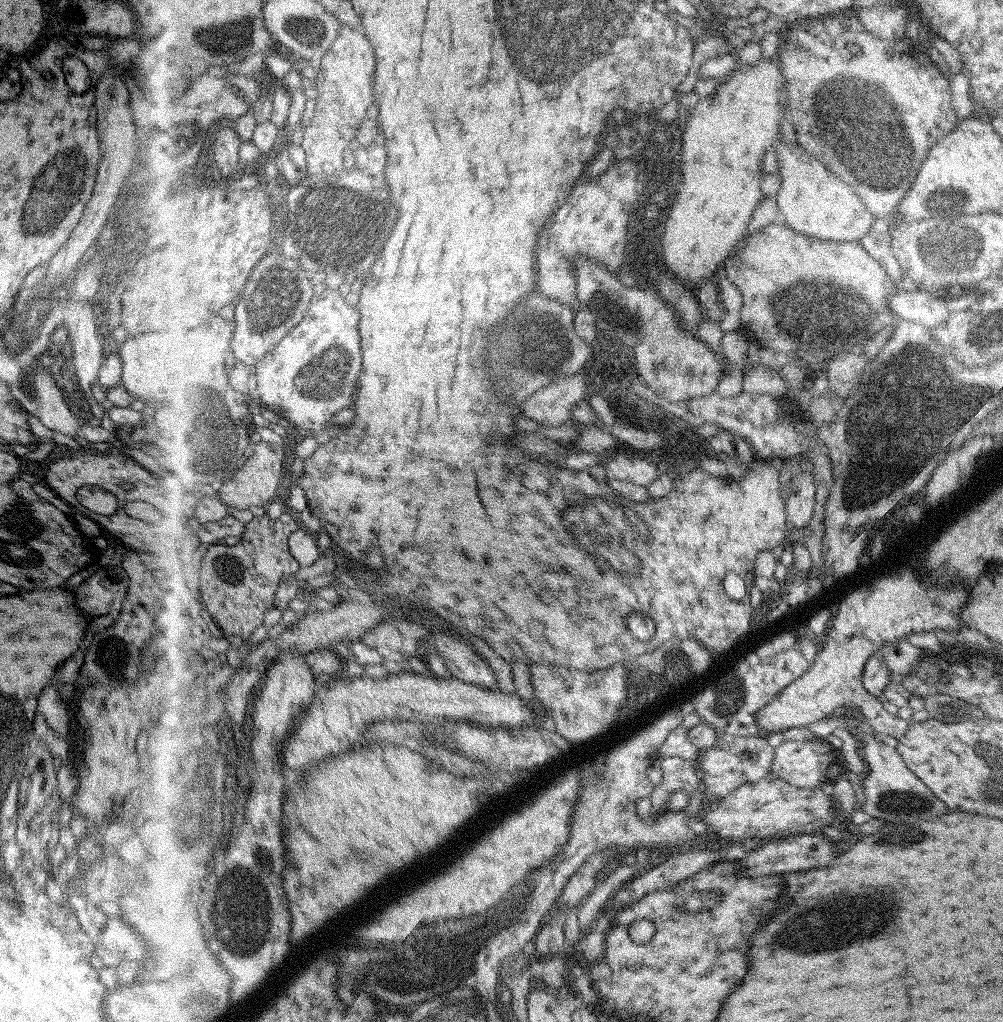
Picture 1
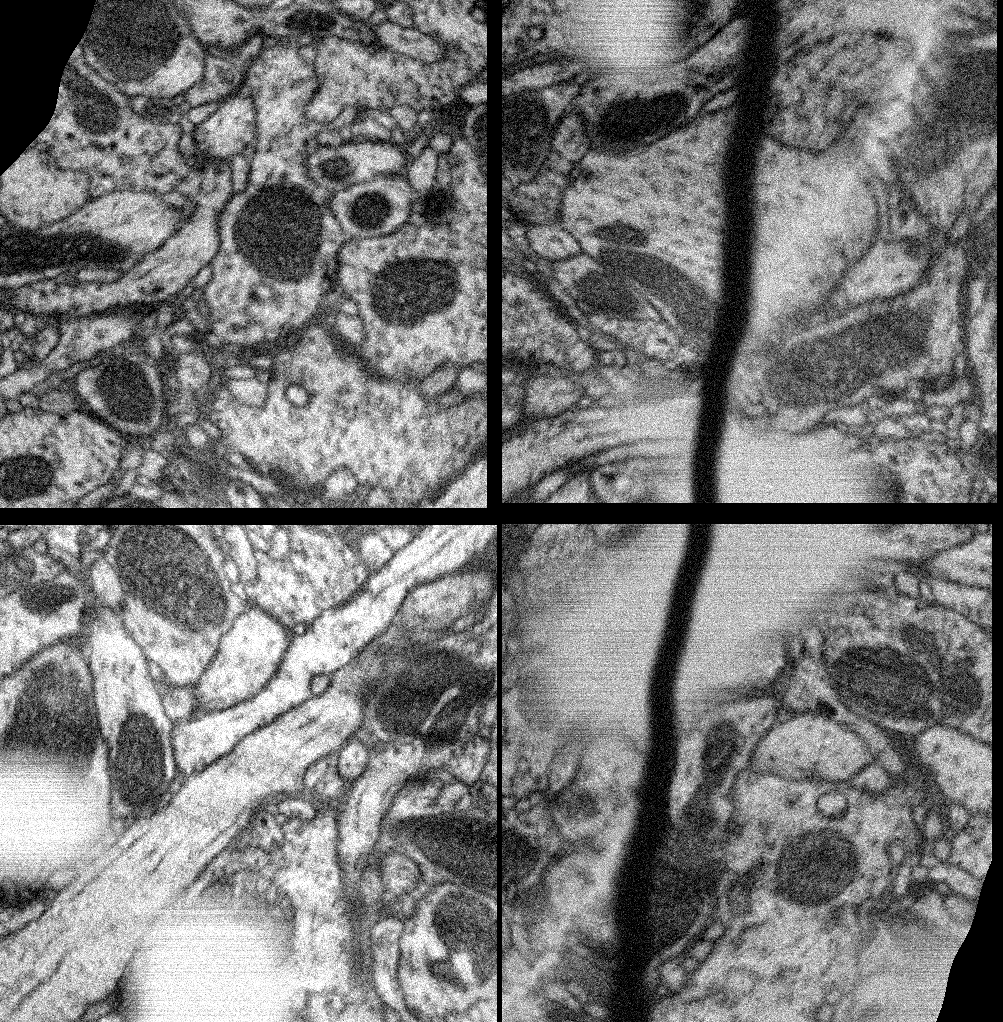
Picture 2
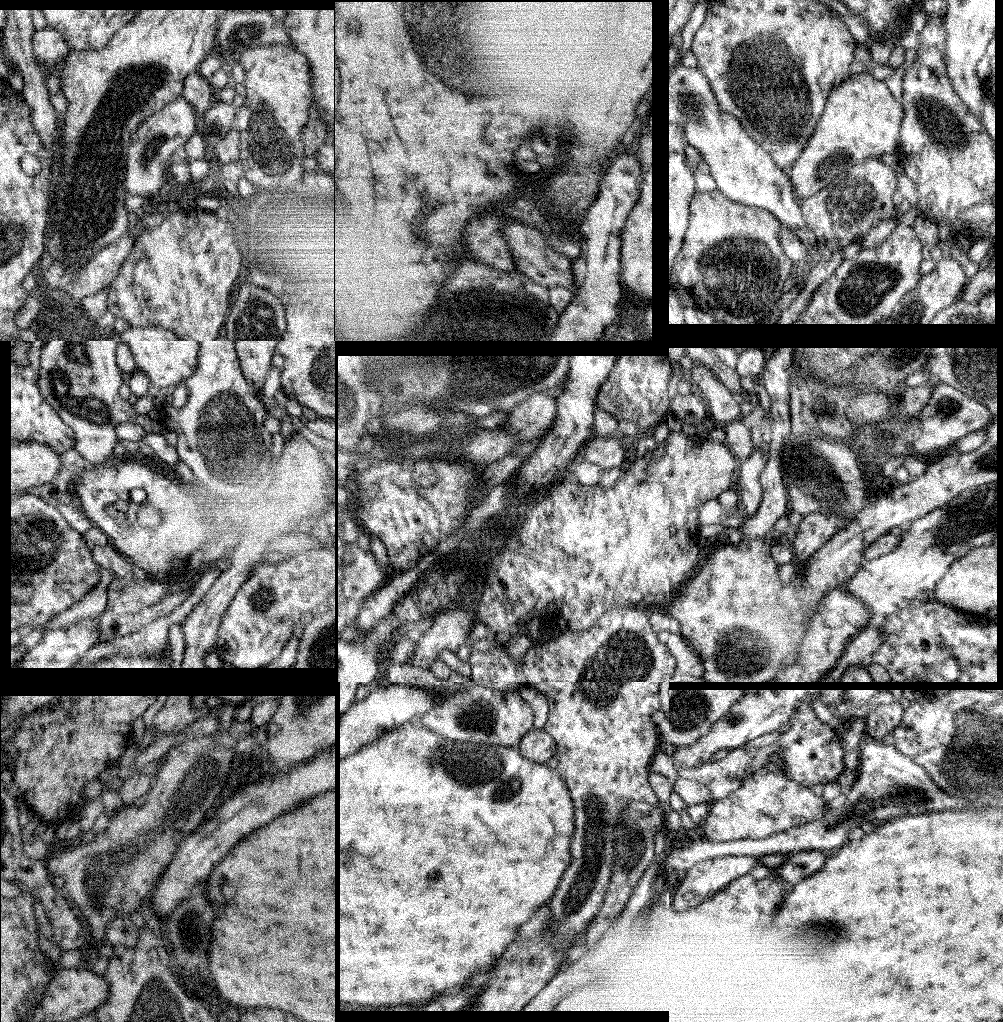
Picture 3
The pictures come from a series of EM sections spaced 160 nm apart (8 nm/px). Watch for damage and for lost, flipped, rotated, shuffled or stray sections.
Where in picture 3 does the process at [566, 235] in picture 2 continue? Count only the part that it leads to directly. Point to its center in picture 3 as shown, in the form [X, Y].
[538, 746]

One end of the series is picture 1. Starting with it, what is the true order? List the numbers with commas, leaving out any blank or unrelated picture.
1, 3, 2

